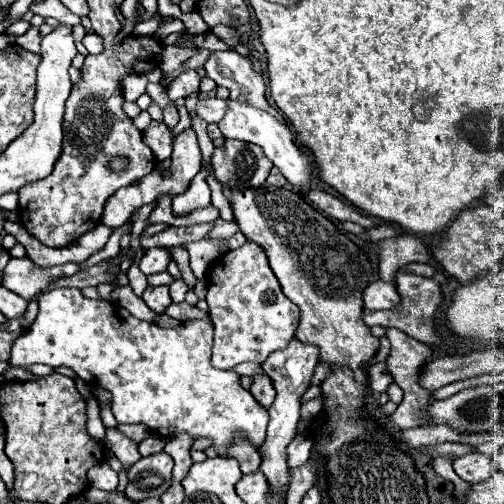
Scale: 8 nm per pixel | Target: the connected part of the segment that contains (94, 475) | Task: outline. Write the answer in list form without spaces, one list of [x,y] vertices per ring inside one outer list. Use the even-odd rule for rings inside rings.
[[[106,462],[96,464],[96,468],[90,468],[88,480],[90,480],[90,486],[100,490],[116,490],[118,486],[118,474]]]

